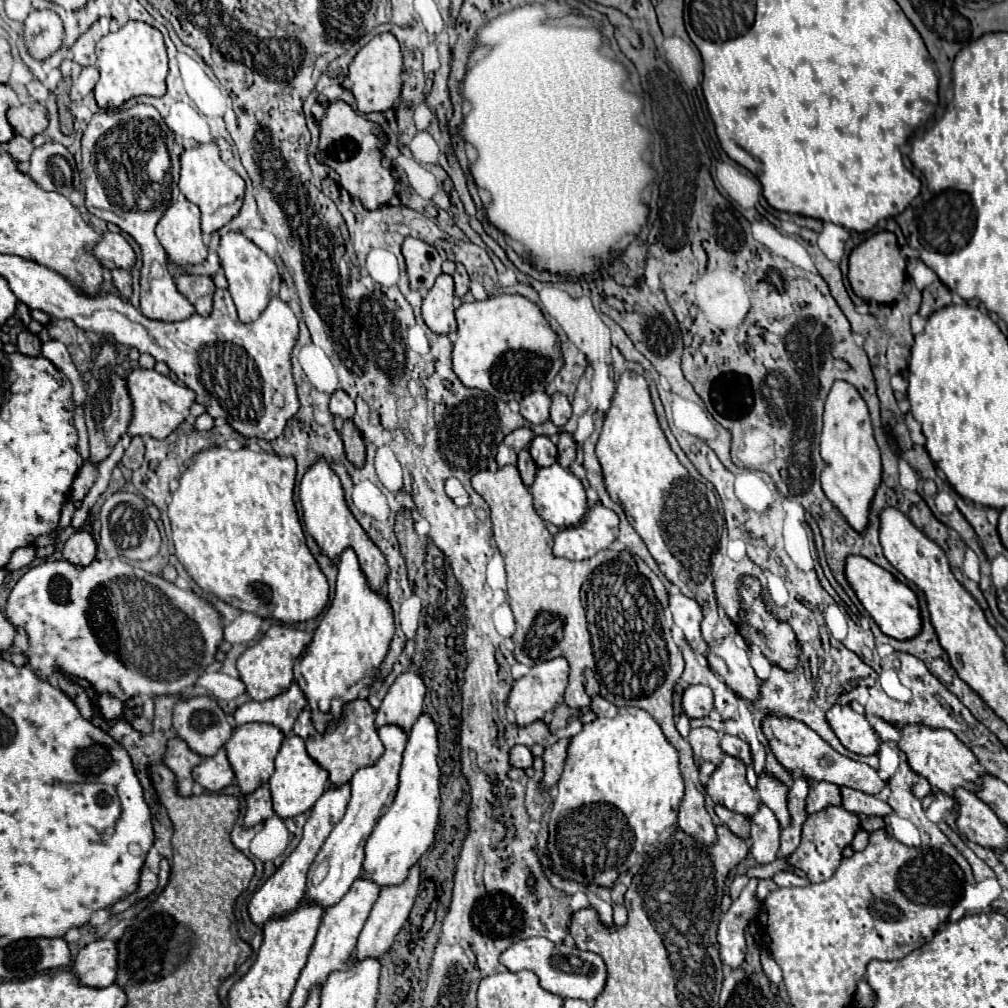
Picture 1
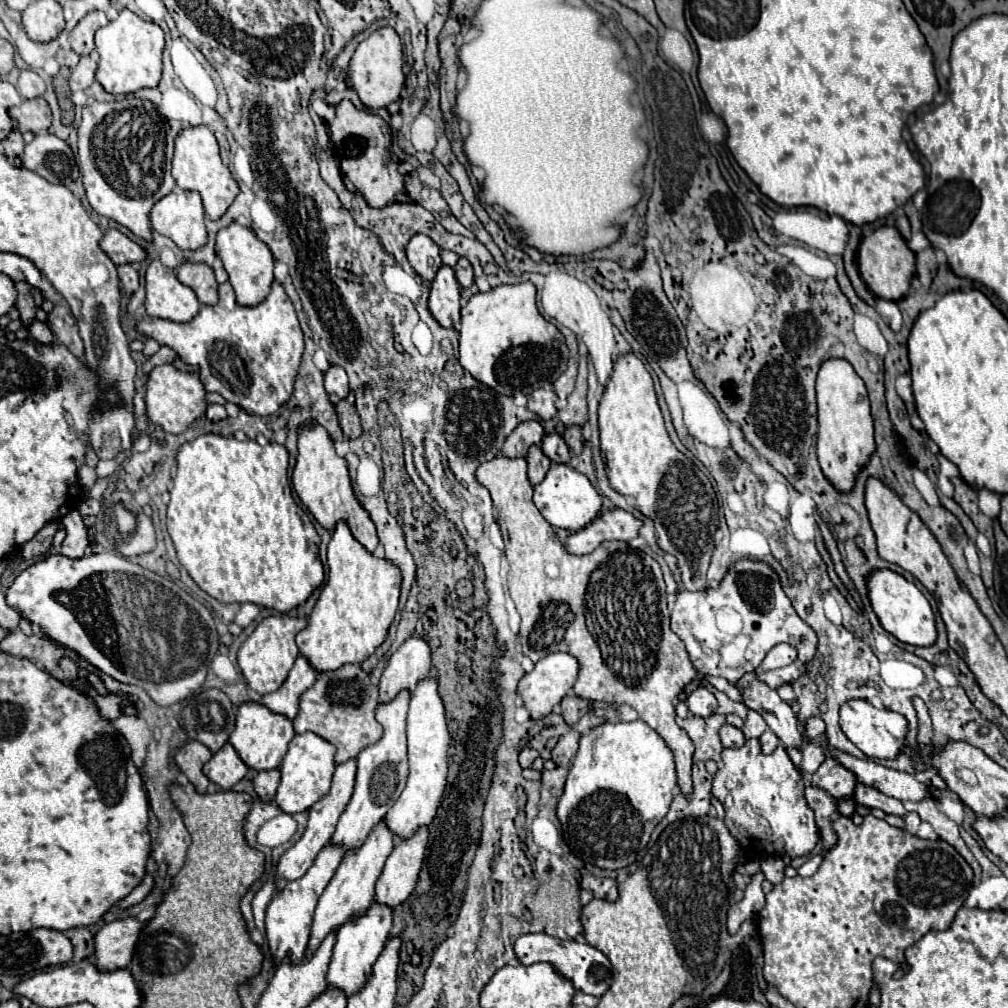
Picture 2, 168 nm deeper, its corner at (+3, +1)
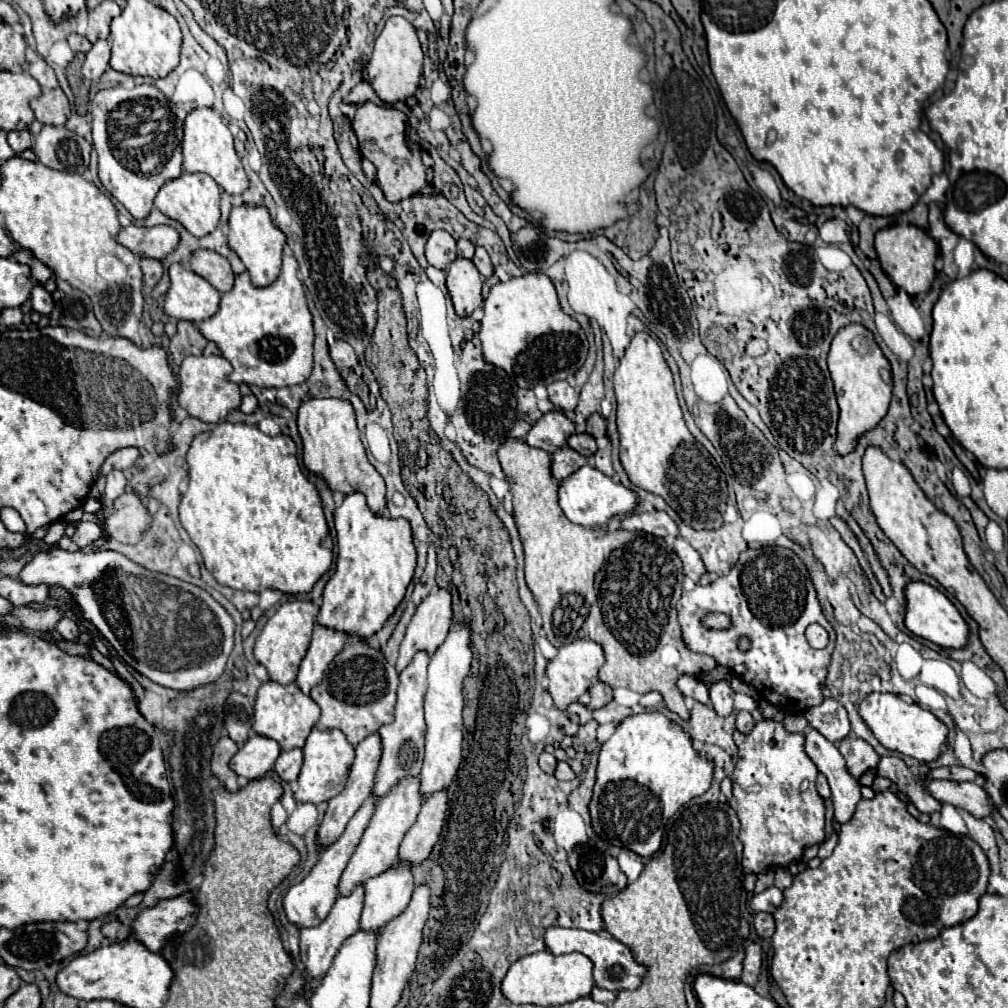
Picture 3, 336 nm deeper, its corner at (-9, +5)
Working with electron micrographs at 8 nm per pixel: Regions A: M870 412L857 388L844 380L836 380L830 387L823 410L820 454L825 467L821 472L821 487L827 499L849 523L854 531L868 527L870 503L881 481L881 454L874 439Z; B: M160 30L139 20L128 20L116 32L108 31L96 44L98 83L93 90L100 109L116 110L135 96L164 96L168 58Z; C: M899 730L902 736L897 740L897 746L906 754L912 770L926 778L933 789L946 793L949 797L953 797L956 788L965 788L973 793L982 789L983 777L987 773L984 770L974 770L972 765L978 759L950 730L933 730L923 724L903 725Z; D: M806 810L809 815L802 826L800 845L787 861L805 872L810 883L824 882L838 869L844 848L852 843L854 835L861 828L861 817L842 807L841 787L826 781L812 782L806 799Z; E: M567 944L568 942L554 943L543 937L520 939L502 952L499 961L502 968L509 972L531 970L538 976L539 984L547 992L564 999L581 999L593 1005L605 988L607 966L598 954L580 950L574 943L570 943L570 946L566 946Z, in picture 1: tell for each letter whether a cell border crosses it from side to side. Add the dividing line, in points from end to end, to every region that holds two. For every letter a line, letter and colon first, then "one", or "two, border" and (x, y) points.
A: one
B: one
C: one
D: two, border (841, 805), (826, 805), (809, 814)
E: one

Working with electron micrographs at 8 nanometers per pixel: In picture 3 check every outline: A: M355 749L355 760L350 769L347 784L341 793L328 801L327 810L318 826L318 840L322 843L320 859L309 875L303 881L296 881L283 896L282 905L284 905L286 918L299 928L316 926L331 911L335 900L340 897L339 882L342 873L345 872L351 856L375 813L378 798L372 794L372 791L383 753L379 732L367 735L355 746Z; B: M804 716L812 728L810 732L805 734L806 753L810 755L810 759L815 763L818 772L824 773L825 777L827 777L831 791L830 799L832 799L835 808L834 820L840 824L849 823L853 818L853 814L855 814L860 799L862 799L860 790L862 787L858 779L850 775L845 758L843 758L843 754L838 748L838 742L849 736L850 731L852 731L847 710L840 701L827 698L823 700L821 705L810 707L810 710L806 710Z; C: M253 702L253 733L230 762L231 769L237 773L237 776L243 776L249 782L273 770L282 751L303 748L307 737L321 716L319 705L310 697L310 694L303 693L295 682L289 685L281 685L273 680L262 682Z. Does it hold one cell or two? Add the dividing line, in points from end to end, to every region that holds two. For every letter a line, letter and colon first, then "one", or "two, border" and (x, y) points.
A: two, border (371, 793), (348, 820), (339, 836), (322, 850)
B: two, border (812, 729), (814, 728), (827, 739), (837, 744)
C: two, border (253, 733), (272, 738), (282, 750)

